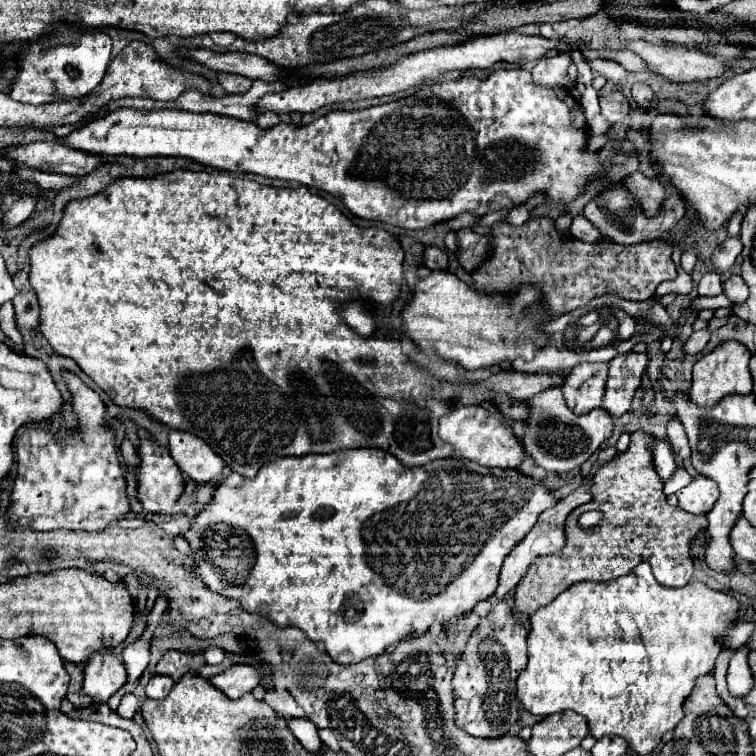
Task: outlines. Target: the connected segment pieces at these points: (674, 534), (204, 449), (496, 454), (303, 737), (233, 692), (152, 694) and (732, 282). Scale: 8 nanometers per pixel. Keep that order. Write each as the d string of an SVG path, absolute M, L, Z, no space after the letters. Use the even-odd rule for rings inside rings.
M634 431L630 435L630 447L626 453L616 455L610 463L602 465L594 479L592 479L592 489L594 489L594 501L574 509L574 513L570 513L570 521L566 521L566 545L562 549L562 555L548 555L548 557L538 557L538 561L530 567L530 573L518 583L516 587L516 595L514 595L514 611L522 611L526 615L532 615L538 607L548 605L554 597L558 597L562 591L566 591L570 585L578 583L578 581L610 581L614 577L622 577L626 573L630 573L638 563L648 561L654 577L660 585L664 587L684 587L694 571L692 565L692 557L690 557L690 541L698 535L698 531L706 529L706 517L694 517L686 511L682 511L680 507L670 507L664 495L664 483L658 477L656 469L654 469L654 455L652 455L652 441L654 435L646 433L646 431ZM584 511L600 511L604 515L604 519L590 527L590 529L582 529L578 525L578 519Z
M170 429L168 449L180 471L196 483L206 483L218 477L224 469L224 461L210 449L210 445L192 433Z
M456 405L450 413L446 413L440 421L440 437L454 445L456 457L476 461L484 467L498 467L498 469L518 469L524 461L524 445L522 439L516 437L508 427L504 427L494 415L490 415L480 405Z
M288 719L288 729L294 733L294 737L312 753L320 753L320 749L324 747L320 737L318 737L318 729L312 721L308 719Z
M232 665L226 671L212 675L208 681L226 697L238 699L244 693L250 693L260 683L260 673L252 665Z
M154 675L154 677L150 677L150 681L146 685L146 697L148 699L164 699L170 693L172 685L174 685L174 681L170 681L170 677Z
M732 275L728 281L724 281L722 285L724 289L724 295L734 303L734 305L742 305L748 297L748 289L746 289L746 283L742 283L742 277L740 275Z

